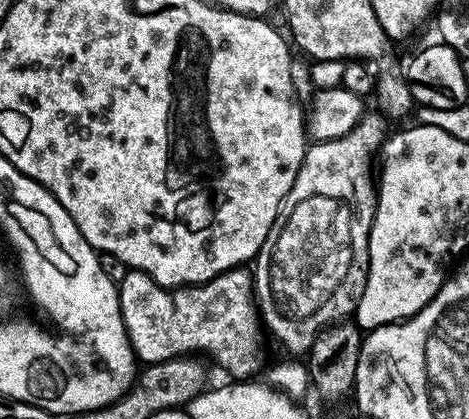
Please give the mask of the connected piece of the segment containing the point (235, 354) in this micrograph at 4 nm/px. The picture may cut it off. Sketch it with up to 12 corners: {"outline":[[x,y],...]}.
{"outline":[[245,266],[197,287],[127,270],[118,300],[143,364],[205,357],[246,381],[264,328]]}

